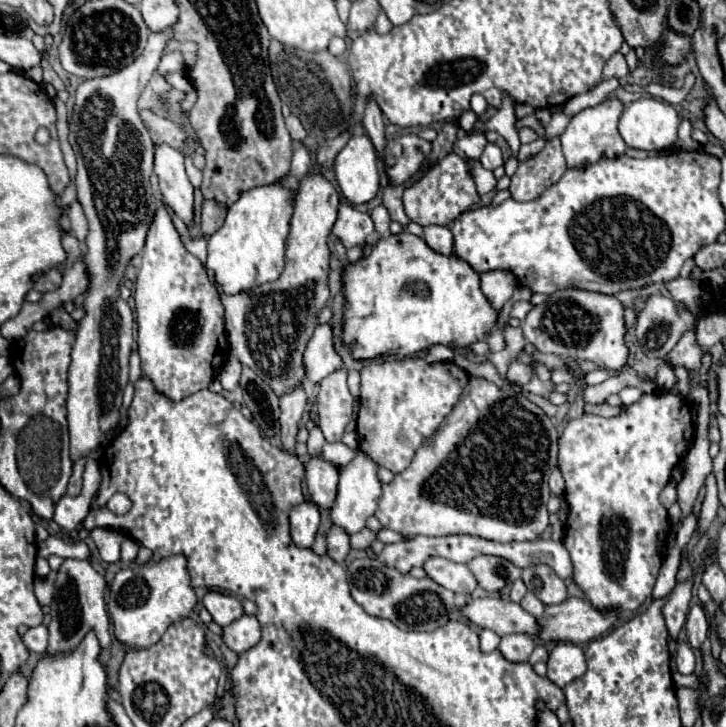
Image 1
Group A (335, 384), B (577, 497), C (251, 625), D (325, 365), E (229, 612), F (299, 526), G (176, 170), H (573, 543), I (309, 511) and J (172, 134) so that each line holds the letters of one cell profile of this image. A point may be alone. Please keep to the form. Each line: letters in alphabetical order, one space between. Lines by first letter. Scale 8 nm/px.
A
B H
C
D
E
F I
G
J

